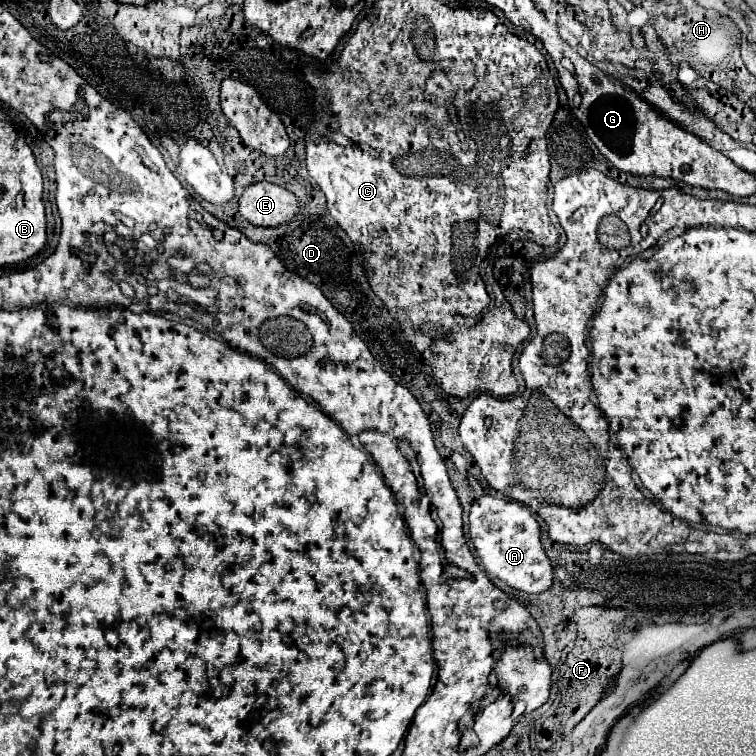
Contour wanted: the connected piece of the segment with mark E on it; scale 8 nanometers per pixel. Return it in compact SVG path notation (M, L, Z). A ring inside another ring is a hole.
M258 182L244 190L238 212L254 226L274 228L296 218L298 198L282 186Z

